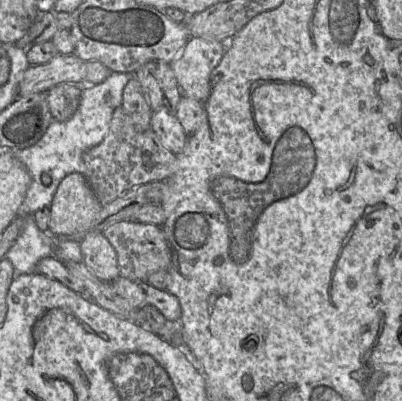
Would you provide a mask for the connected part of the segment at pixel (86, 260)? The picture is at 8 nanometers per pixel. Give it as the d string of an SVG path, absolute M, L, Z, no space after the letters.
M87 232L80 242L83 263L100 280L113 282L119 277L117 254L102 232Z

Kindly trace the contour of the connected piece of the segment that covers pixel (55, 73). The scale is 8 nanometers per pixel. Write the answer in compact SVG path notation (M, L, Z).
M74 53L58 54L50 61L39 65L30 65L18 86L18 96L27 96L38 92L48 92L59 83L85 85L86 61Z

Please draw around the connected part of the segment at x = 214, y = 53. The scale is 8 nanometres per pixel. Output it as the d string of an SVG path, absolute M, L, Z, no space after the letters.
M191 37L176 58L169 63L182 96L204 102L209 94L209 80L213 69L219 64L226 50L227 42L210 38Z

